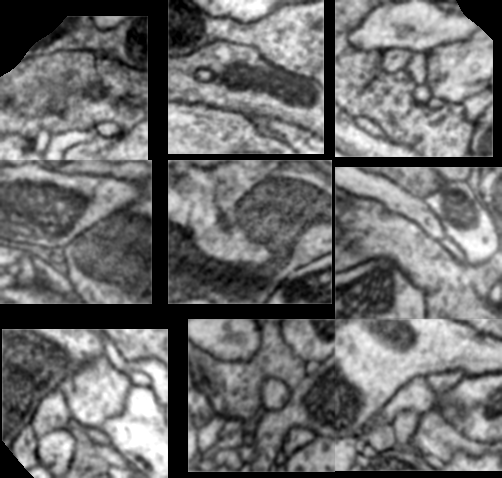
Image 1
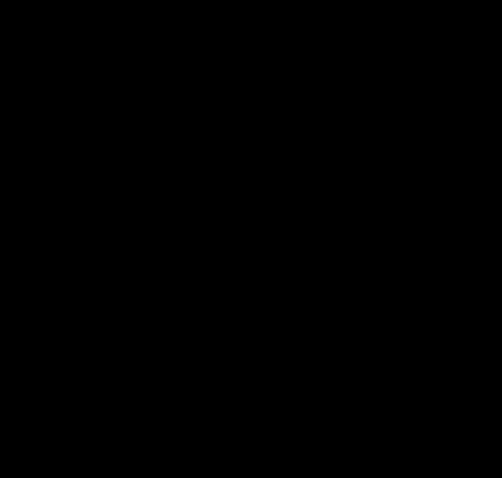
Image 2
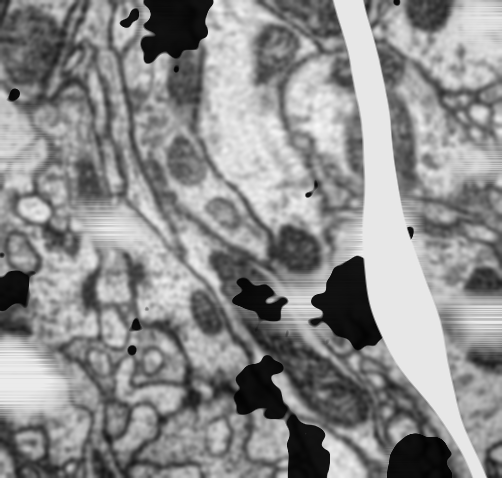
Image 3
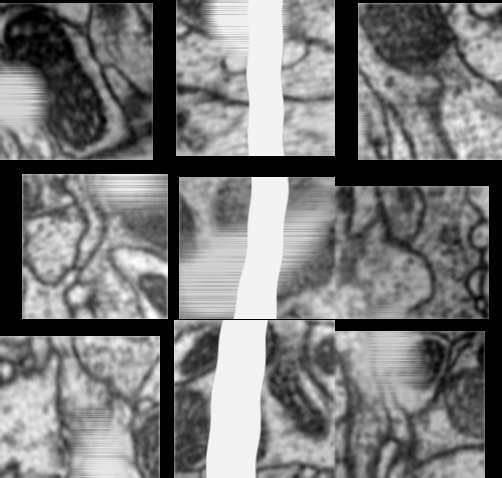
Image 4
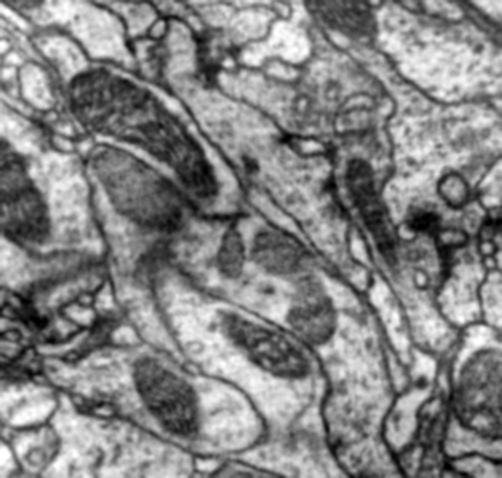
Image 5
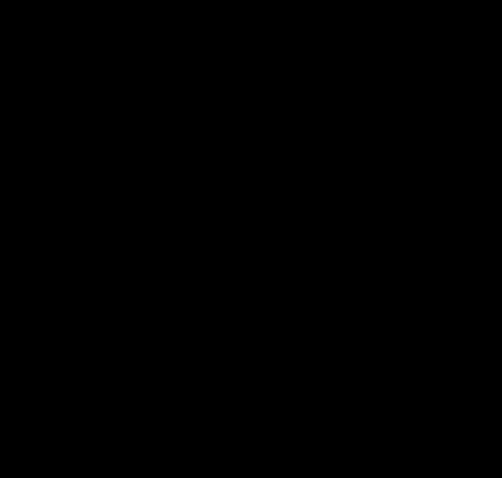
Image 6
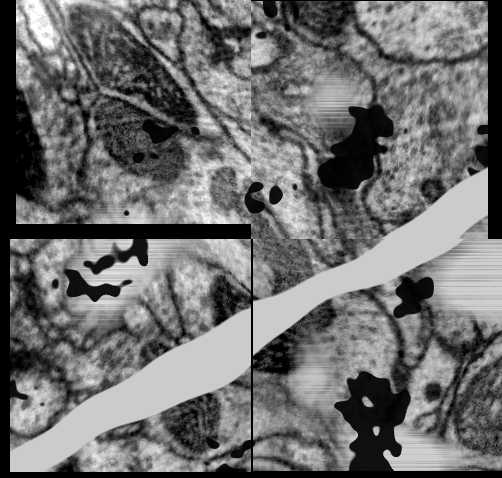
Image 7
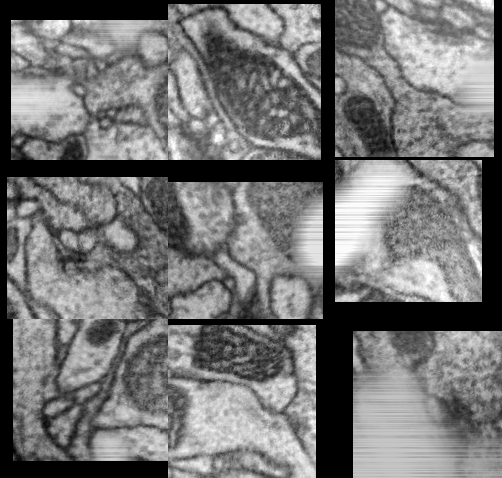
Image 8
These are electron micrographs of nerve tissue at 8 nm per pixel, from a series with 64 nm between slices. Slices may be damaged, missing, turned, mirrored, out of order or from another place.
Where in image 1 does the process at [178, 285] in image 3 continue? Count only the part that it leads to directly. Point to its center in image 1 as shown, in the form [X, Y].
[187, 137]

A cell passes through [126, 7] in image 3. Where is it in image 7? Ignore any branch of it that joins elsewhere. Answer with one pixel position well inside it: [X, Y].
[426, 386]

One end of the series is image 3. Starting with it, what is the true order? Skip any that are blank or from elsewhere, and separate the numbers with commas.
3, 5, 7, 8, 1, 4

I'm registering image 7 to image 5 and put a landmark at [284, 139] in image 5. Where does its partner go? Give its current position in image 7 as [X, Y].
[259, 122]

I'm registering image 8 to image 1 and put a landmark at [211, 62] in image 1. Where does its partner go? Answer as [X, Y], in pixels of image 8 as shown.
[353, 80]

